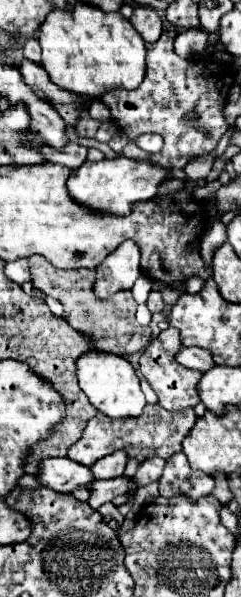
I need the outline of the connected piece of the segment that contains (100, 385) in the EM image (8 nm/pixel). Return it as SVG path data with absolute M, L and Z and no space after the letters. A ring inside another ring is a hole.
M91 352L83 354L77 362L77 378L81 390L87 394L91 404L109 418L137 418L145 408L145 394L139 386L135 368L121 356Z

